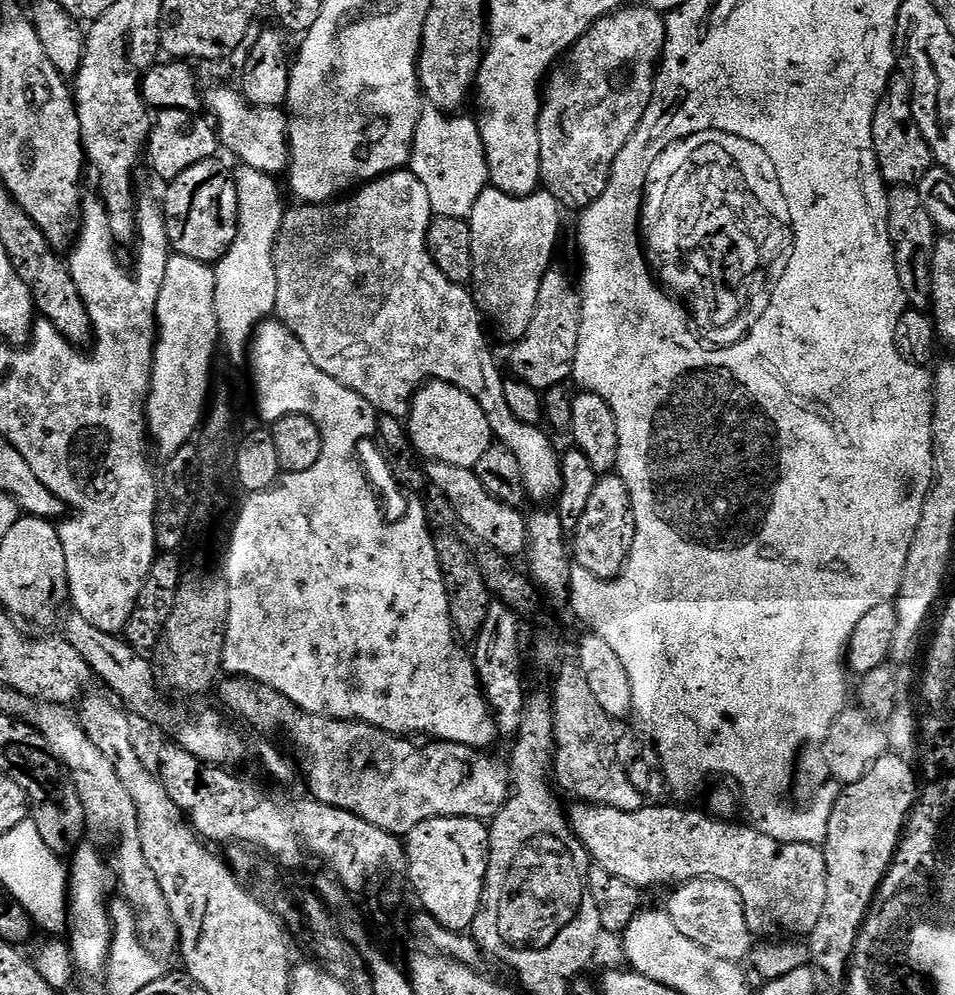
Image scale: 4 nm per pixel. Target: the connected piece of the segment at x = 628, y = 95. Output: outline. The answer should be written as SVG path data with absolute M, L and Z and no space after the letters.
M625 6L610 12L594 22L594 26L572 45L566 56L568 65L557 67L547 77L538 118L540 183L543 191L549 192L565 209L583 210L602 198L618 154L629 138L640 131L642 118L648 115L658 65L664 54L664 22L665 17L654 8Z

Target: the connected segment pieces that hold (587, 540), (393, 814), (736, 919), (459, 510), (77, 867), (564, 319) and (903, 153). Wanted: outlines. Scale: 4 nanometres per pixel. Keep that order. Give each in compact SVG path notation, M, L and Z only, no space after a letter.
M619 474L599 477L586 501L586 508L570 532L570 556L577 569L603 580L615 580L625 566L636 533L630 490Z
M228 676L221 679L218 684L218 692L220 688L220 700L233 712L236 716L241 716L246 723L252 728L257 728L260 732L285 732L288 735L290 743L296 747L296 752L300 755L300 768L308 775L308 792L307 795L311 799L318 802L326 802L326 806L338 806L342 810L346 810L350 814L354 814L358 818L362 818L366 822L370 822L370 826L378 826L378 830L386 830L390 834L406 838L410 834L410 830L414 830L414 826L418 826L427 820L433 820L439 816L469 816L475 820L485 822L491 821L492 817L500 811L500 807L508 800L510 791L510 768L507 763L504 764L493 753L488 750L471 748L466 744L455 744L449 740L436 740L426 746L414 746L403 735L395 732L387 732L381 728L375 728L369 724L363 724L360 720L335 720L329 716L319 716L318 714L310 714L304 712L294 702L290 702L290 698L286 698L282 694L278 694L270 686L259 684L257 680L248 680L245 676Z
M697 878L686 880L675 889L668 900L668 917L678 926L678 934L686 934L690 942L698 942L702 950L714 954L714 958L726 958L737 962L749 959L754 947L752 931L746 926L746 914L742 898L734 886L721 880Z
M430 460L424 464L424 475L427 483L433 488L442 490L442 494L448 500L449 506L452 508L455 519L460 519L470 531L477 537L479 543L488 544L494 550L498 550L503 556L516 558L516 555L523 553L528 547L528 523L525 513L519 507L511 504L504 504L498 498L494 498L494 494L490 494L486 490L486 486L482 486L482 482L478 482L475 471L462 466L450 466L450 462L438 462Z
M81 842L76 845L70 856L70 887L68 890L68 926L66 943L72 952L72 963L77 973L85 972L88 976L96 976L108 967L108 955L112 949L114 920L108 917L108 895L114 892L114 868L111 863L104 864L104 856L92 844Z
M559 266L548 269L538 286L538 302L534 302L534 319L523 338L516 341L512 352L512 372L515 379L537 390L558 387L572 376L578 354L580 329L580 293L577 285Z
M893 74L888 79L886 90L881 94L878 106L874 110L872 141L880 176L885 185L919 185L920 179L934 166L929 137L924 137L924 132L916 121L916 112L912 109L912 84L900 74Z

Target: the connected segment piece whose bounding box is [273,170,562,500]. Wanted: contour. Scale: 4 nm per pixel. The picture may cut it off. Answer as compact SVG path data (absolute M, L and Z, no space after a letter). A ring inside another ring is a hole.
M401 170L369 180L343 198L295 206L285 211L273 250L277 272L274 316L306 346L310 362L386 416L407 417L416 389L430 380L458 386L482 406L493 437L518 458L525 493L536 500L559 497L561 453L552 445L552 436L543 427L514 418L504 397L505 377L500 376L495 358L488 353L485 325L473 293L465 285L450 282L430 258L426 234L434 213L426 186L410 170Z

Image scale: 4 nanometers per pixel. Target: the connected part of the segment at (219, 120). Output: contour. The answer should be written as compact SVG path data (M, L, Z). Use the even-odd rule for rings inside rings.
M224 84L205 87L202 104L205 109L209 108L207 111L218 129L221 145L229 148L241 165L271 174L283 173L287 169L290 159L288 116L283 107L256 108L235 87L227 88Z

